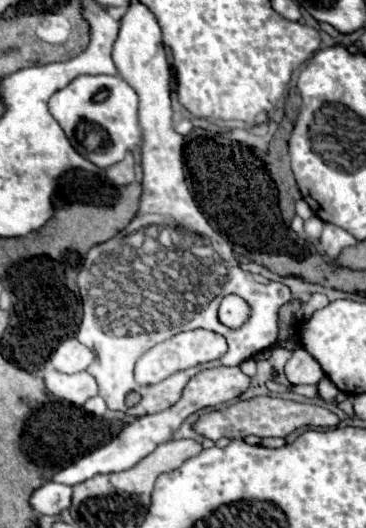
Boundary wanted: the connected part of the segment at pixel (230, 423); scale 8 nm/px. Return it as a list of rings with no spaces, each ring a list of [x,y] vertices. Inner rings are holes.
[[[253,397],[247,401],[237,401],[229,407],[223,409],[215,409],[209,413],[203,413],[197,423],[193,425],[193,429],[203,435],[209,437],[213,441],[221,439],[221,437],[229,437],[229,439],[243,439],[247,435],[257,435],[257,437],[287,437],[289,433],[293,433],[299,427],[337,427],[339,425],[339,417],[335,413],[331,413],[325,407],[319,405],[311,405],[311,403],[297,403],[297,401],[287,401],[287,399],[279,399],[279,397]]]

